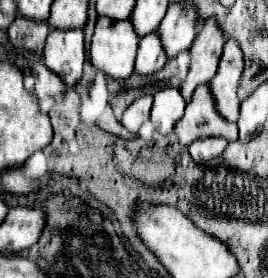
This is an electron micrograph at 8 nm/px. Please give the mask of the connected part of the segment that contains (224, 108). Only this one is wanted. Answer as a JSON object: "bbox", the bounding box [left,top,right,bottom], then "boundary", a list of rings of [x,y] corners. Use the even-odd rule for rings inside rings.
{"bbox":[211,39,243,121],"boundary":[[[229,39],[223,49],[223,57],[219,61],[219,71],[211,79],[211,91],[215,93],[215,105],[219,105],[219,113],[227,117],[227,121],[237,121],[241,99],[237,97],[239,81],[243,75],[243,51],[235,39]]]}

